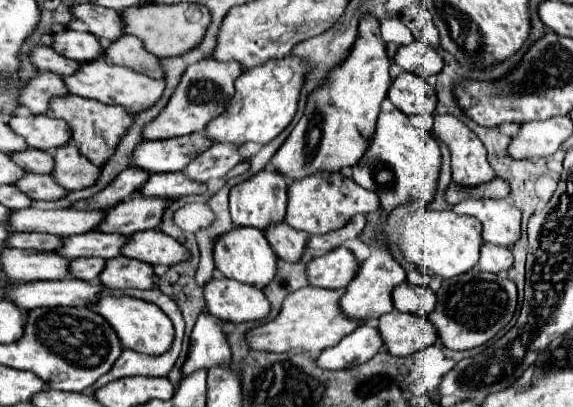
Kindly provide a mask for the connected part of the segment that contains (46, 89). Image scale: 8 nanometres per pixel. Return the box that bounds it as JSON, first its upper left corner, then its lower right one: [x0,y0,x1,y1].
[18,71,66,113]

